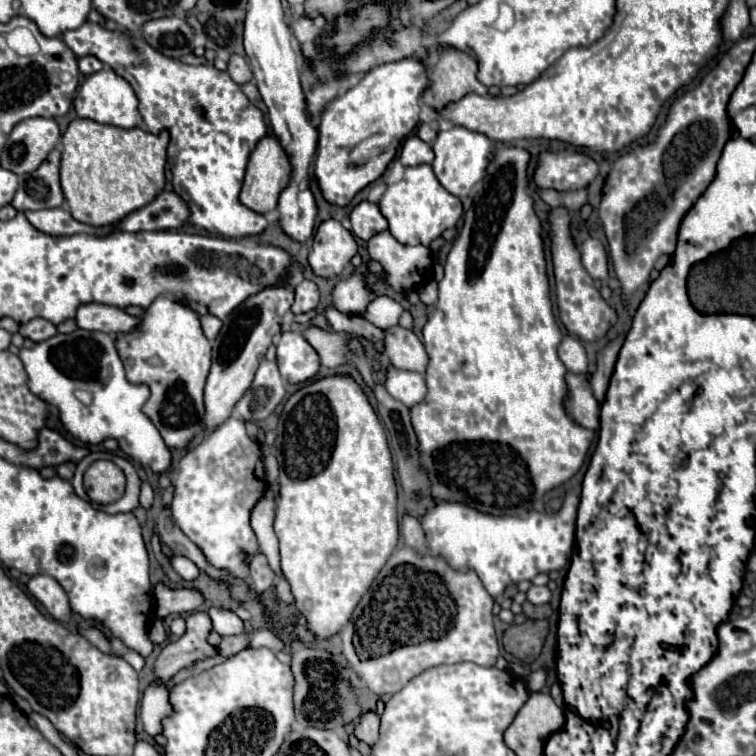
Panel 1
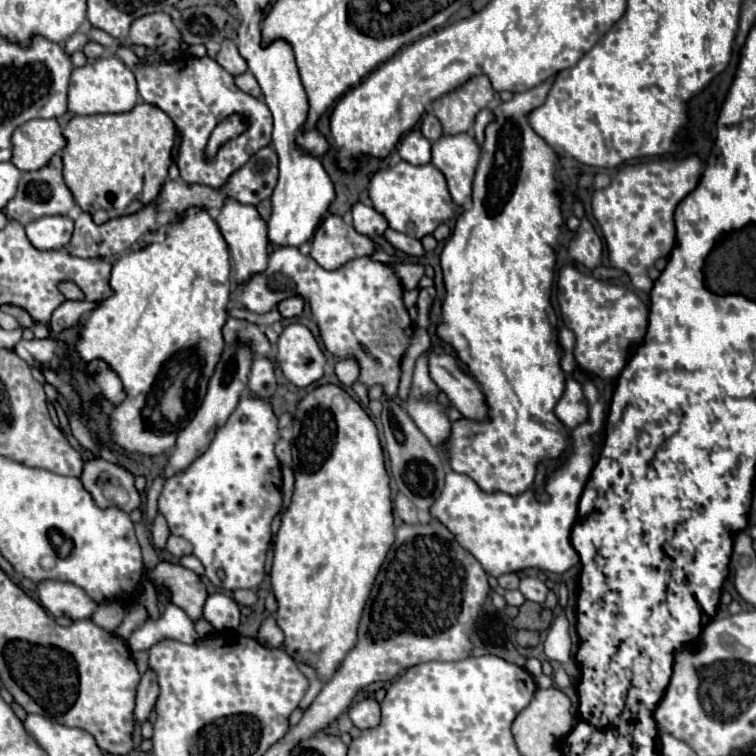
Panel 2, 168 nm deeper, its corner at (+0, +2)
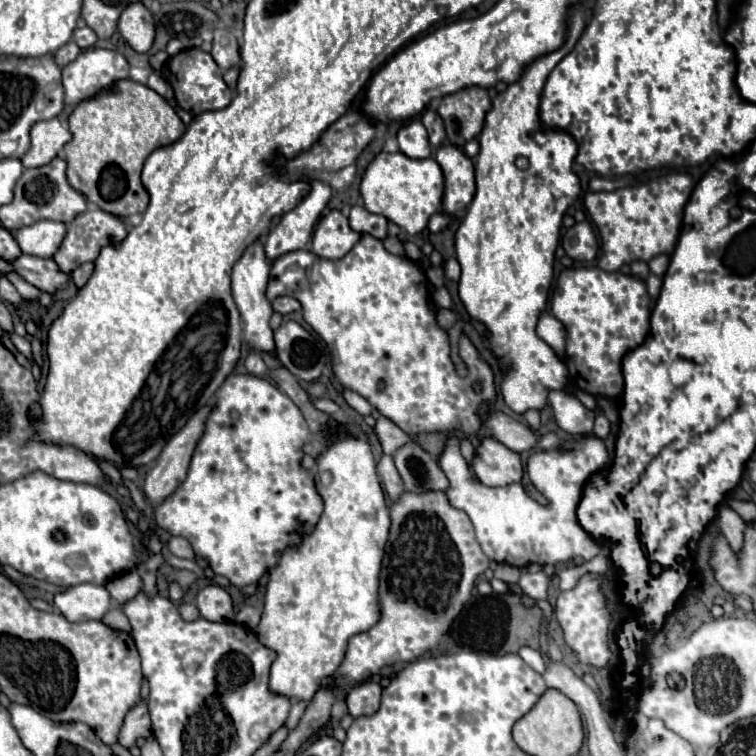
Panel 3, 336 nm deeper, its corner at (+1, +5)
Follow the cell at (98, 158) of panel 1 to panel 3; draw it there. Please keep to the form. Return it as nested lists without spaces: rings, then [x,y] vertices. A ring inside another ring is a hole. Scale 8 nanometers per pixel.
[[[129,79],[115,81],[113,87],[81,101],[69,115],[73,139],[65,145],[67,179],[73,189],[111,215],[143,213],[149,203],[141,183],[143,163],[157,147],[175,143],[185,129],[175,109],[157,91]]]

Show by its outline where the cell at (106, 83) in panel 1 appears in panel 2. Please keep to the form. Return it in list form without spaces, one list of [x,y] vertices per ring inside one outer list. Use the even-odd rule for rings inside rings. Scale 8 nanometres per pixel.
[[[116,58],[92,60],[82,68],[74,68],[68,88],[68,110],[72,114],[122,114],[140,102],[134,74]]]

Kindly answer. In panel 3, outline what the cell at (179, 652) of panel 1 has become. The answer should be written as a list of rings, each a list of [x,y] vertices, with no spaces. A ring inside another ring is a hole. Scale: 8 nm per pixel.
[[[137,703],[125,717],[117,743],[121,747],[133,747],[139,737],[149,737],[151,735],[151,721],[149,721],[149,711],[145,703]]]

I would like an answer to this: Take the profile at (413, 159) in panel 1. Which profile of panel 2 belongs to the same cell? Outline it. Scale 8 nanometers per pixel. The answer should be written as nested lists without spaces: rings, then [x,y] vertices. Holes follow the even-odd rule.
[[[416,128],[408,132],[400,146],[398,146],[400,158],[410,164],[428,164],[430,162],[430,142],[422,136],[422,132]]]

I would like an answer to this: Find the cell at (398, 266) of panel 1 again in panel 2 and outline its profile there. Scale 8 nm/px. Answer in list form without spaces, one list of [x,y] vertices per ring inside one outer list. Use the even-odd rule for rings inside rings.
[[[388,228],[388,230],[384,232],[384,238],[386,238],[396,250],[400,250],[400,252],[412,256],[412,258],[422,258],[424,252],[426,252],[420,240],[410,238],[410,236],[406,236],[406,234],[402,234],[402,232],[396,232],[396,230],[392,230],[392,228]]]

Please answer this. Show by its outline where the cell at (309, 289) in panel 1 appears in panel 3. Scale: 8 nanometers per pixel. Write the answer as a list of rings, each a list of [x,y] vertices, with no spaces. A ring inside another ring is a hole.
[[[277,297],[277,299],[273,301],[273,309],[275,309],[277,313],[281,313],[281,315],[287,315],[287,313],[299,311],[301,305],[299,305],[299,301],[293,299],[293,297]]]

